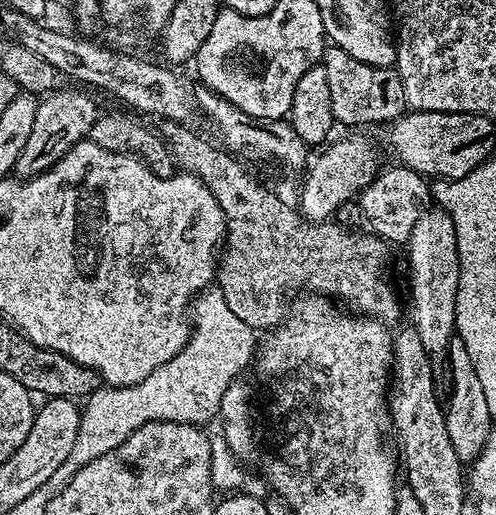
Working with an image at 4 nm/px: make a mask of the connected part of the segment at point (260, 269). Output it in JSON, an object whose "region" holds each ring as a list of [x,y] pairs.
{"region":[[[161,119],[159,125],[159,134],[168,143],[174,164],[207,185],[223,209],[225,241],[215,283],[239,321],[257,333],[282,326],[287,314],[285,291],[316,293],[333,301],[342,299],[349,303],[350,312],[376,317],[386,325],[393,325],[400,317],[397,291],[389,284],[388,277],[381,275],[381,267],[388,265],[391,250],[386,240],[364,230],[348,235],[339,224],[333,223],[337,221],[318,224],[306,221],[275,192],[257,183],[236,154],[222,149],[216,142],[208,143],[185,123]]]}

